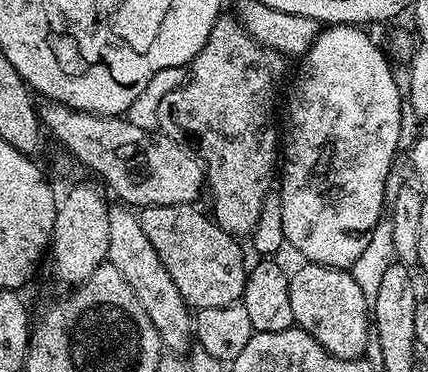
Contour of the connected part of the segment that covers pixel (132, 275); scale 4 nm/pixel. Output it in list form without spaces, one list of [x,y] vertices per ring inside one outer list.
[[[123,203],[113,204],[108,214],[110,215],[110,247],[107,264],[118,267],[122,279],[130,283],[138,303],[142,303],[146,315],[150,315],[150,323],[154,323],[158,331],[161,346],[173,354],[183,354],[185,352],[183,349],[188,344],[191,346],[194,341],[193,310],[182,299],[182,291],[178,291],[174,279],[170,279],[170,271],[162,267],[162,259],[158,259],[158,251],[154,251],[150,239],[146,239],[146,231],[142,231],[139,216]]]

